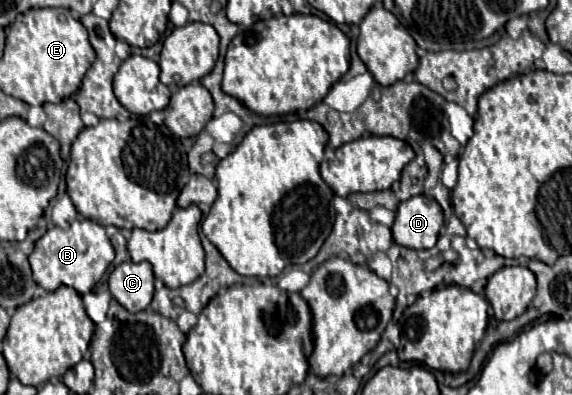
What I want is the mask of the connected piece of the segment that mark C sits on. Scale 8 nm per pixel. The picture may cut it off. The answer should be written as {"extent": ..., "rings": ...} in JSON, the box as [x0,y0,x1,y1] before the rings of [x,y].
{"extent":[109,261,153,313],"rings":[[[127,261],[109,275],[109,291],[129,313],[139,313],[153,299],[153,281],[153,269],[147,261]]]}

